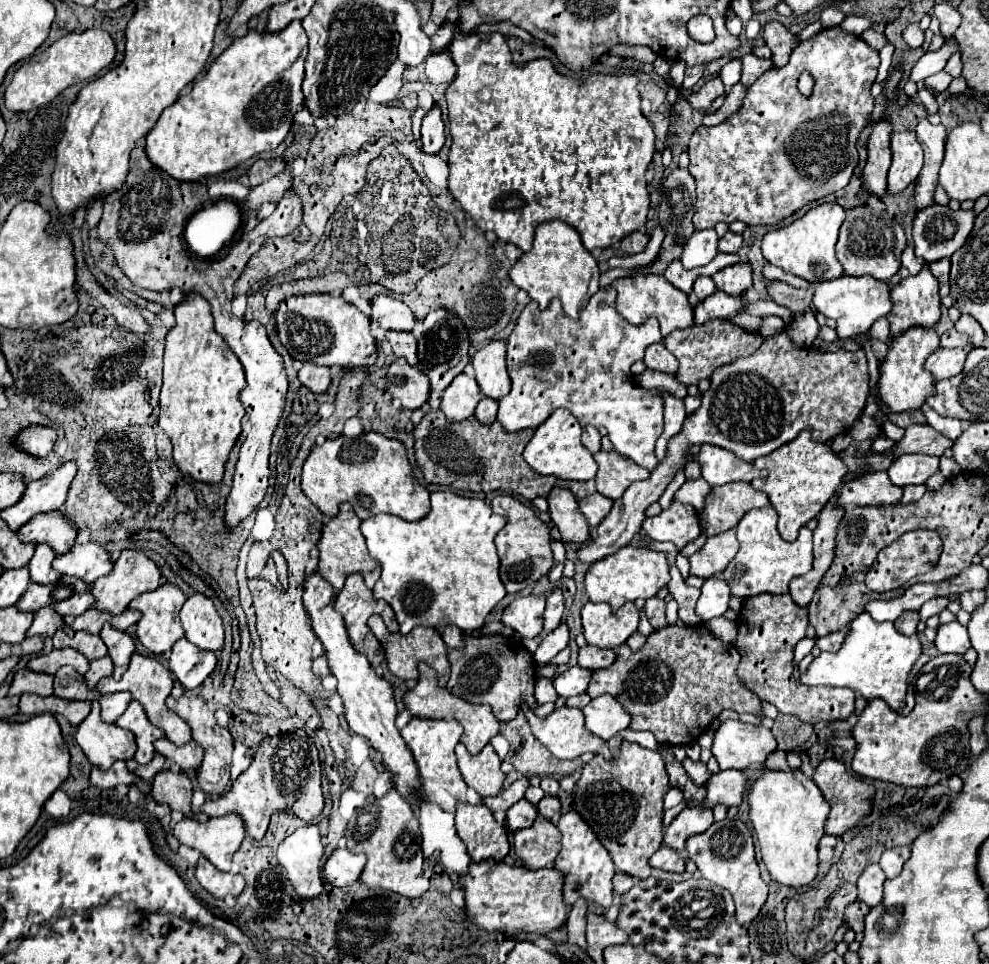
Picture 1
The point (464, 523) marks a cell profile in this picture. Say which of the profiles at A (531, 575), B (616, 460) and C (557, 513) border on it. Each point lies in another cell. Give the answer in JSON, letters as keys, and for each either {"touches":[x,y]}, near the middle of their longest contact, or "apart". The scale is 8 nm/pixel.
{"A":{"touches":[495,544]},"B":"apart","C":"apart"}

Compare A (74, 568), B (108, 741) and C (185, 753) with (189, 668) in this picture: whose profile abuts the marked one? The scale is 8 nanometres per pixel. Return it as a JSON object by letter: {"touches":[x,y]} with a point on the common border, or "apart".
{"A":"apart","B":"apart","C":"apart"}

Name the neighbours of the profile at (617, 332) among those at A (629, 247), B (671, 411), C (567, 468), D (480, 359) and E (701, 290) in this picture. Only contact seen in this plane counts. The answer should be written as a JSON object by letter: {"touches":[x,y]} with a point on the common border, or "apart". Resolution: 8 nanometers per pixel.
{"A":"apart","B":{"touches":[663,426]},"C":{"touches":[557,409]},"D":{"touches":[507,371]},"E":"apart"}

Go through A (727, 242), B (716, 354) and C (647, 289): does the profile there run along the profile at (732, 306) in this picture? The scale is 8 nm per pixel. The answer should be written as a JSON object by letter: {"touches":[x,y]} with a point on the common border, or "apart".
{"A":"apart","B":{"touches":[708,320]},"C":{"touches":[693,315]}}

